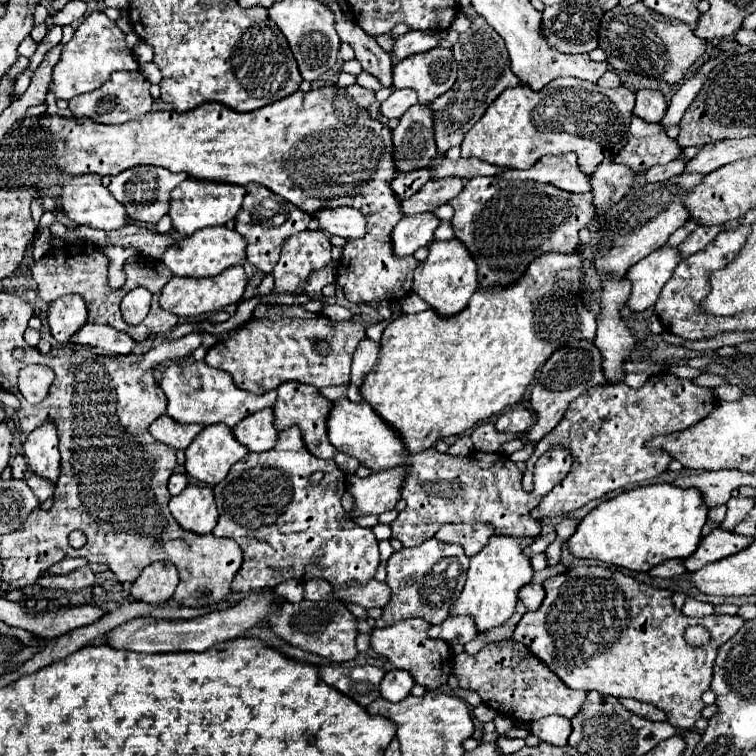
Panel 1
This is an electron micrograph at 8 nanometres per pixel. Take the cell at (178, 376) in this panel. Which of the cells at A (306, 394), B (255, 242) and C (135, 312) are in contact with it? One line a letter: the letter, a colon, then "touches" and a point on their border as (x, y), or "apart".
A: touches (276, 398)
B: apart
C: apart

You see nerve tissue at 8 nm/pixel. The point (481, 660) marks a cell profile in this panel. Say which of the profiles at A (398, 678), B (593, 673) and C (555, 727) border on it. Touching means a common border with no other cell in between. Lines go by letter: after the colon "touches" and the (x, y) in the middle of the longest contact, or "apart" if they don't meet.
A: apart
B: touches (548, 666)
C: touches (550, 715)

